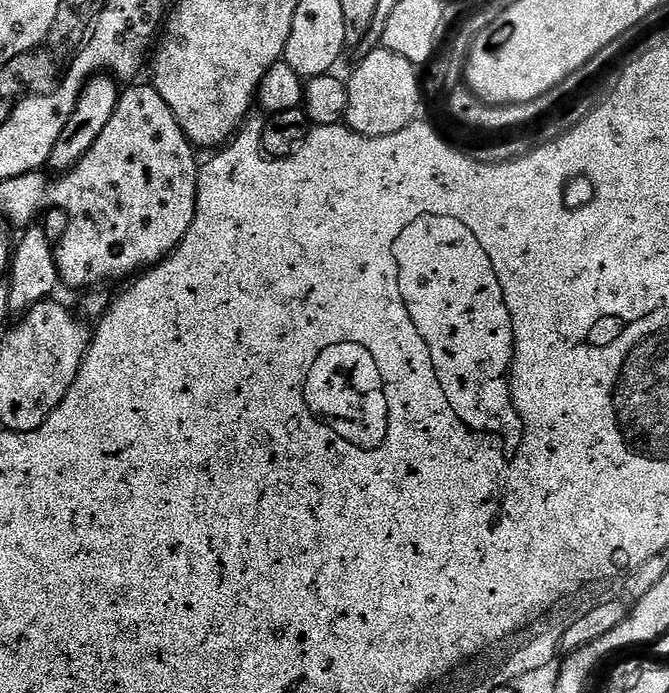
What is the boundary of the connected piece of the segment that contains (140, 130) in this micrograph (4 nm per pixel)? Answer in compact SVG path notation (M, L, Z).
M137 83L135 85L136 92L125 91L121 95L118 106L114 110L114 118L110 118L110 122L106 122L106 130L102 130L102 134L90 151L86 153L79 162L77 162L69 172L59 177L60 180L54 184L54 192L56 188L57 200L54 200L55 207L66 210L68 215L68 225L66 226L66 234L62 234L59 244L55 245L56 266L60 271L61 281L72 288L80 288L79 290L88 290L93 286L100 286L103 280L112 280L115 276L128 276L139 273L141 270L147 269L149 266L155 266L163 261L165 256L169 256L174 249L182 242L182 238L186 238L186 230L190 230L192 219L196 213L196 177L198 175L198 159L197 153L194 151L193 145L188 143L188 137L184 135L183 130L178 126L178 122L172 117L170 106L166 106L166 102L162 102L162 94L158 94L158 90L152 87L151 83Z

